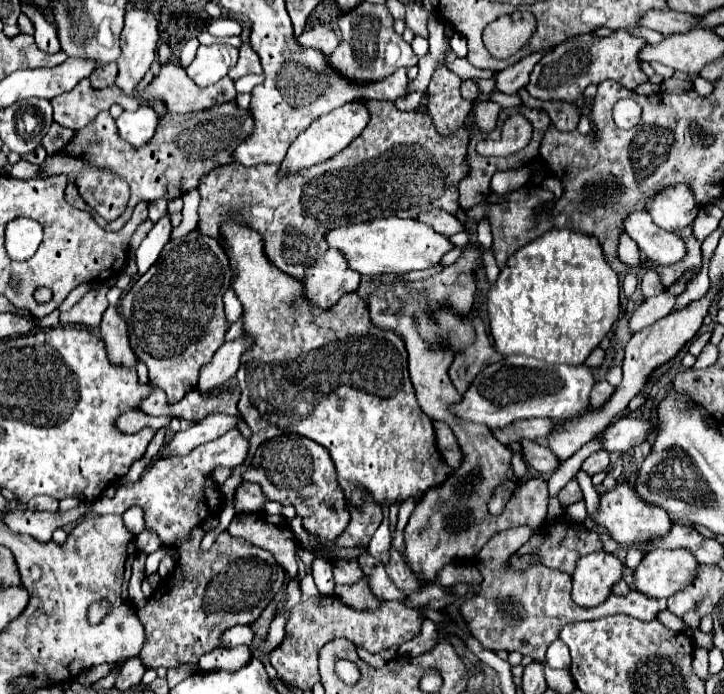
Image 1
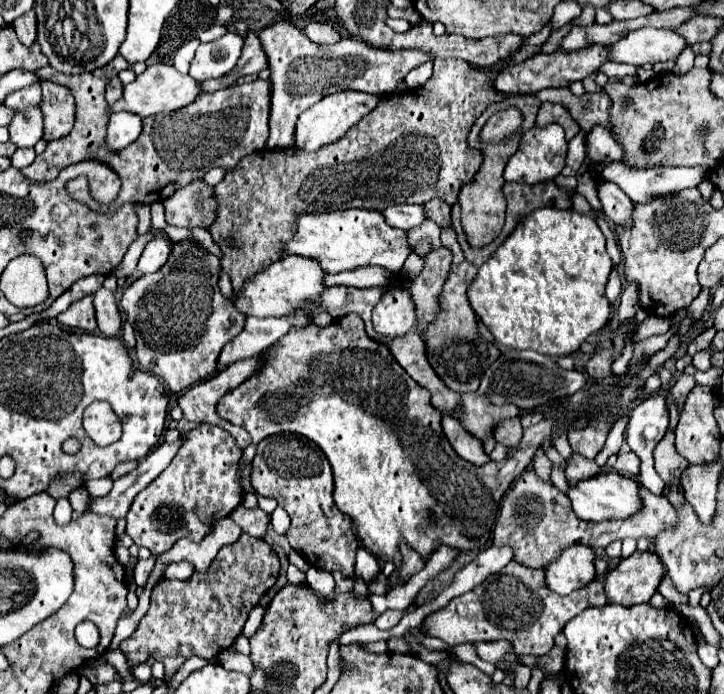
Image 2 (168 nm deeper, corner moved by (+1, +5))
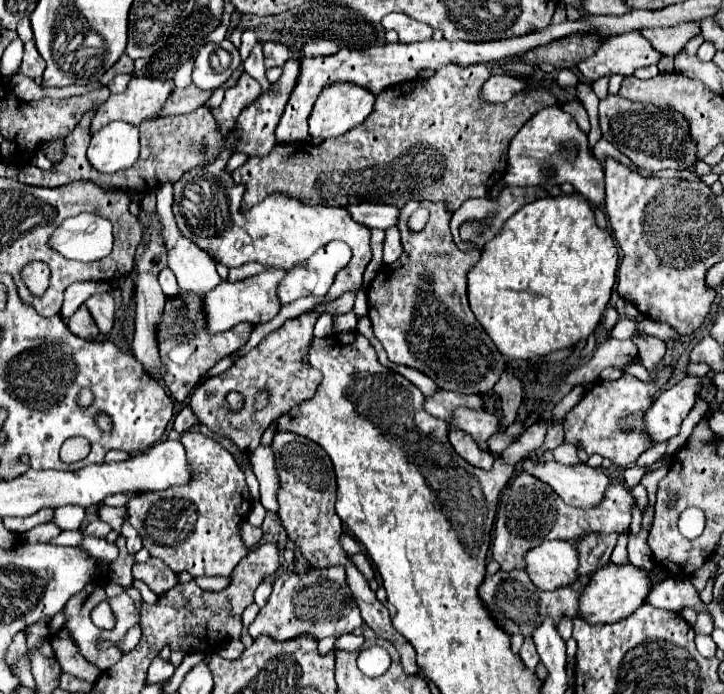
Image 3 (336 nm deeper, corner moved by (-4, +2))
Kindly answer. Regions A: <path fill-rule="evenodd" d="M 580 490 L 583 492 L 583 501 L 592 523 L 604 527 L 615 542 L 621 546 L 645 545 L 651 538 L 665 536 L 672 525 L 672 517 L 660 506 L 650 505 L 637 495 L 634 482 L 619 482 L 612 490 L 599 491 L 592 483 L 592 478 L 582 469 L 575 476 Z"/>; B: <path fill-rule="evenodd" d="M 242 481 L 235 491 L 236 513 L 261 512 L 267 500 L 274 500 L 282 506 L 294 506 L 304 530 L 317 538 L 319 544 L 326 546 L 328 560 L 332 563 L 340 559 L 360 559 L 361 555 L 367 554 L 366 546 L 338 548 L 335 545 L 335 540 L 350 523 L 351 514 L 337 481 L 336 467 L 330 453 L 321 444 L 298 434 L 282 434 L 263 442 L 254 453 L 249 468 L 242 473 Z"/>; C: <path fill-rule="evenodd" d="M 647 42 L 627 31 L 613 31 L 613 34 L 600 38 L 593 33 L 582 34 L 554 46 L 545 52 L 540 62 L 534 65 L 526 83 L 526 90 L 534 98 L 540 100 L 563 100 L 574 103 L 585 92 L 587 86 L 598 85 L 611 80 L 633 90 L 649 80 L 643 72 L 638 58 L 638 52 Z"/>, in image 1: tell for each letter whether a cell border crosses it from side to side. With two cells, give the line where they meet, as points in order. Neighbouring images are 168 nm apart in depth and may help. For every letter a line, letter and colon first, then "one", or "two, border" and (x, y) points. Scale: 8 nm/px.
A: two, border (600, 491), (598, 493), (597, 512), (589, 516)
B: two, border (243, 481), (256, 483), (267, 499)
C: one

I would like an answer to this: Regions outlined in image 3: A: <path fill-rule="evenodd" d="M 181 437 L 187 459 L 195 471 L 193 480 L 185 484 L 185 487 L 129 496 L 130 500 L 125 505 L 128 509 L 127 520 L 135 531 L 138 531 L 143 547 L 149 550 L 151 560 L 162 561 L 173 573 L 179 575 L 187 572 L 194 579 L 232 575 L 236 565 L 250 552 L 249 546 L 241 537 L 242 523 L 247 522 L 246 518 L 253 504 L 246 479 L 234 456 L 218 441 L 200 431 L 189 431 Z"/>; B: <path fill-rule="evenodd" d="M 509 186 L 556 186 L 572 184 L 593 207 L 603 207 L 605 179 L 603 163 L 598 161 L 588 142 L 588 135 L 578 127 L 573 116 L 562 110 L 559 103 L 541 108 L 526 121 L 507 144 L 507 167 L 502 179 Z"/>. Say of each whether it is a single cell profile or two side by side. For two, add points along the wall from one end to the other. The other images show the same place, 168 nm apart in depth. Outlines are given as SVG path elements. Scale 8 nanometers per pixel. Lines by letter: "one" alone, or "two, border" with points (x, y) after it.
A: one
B: one

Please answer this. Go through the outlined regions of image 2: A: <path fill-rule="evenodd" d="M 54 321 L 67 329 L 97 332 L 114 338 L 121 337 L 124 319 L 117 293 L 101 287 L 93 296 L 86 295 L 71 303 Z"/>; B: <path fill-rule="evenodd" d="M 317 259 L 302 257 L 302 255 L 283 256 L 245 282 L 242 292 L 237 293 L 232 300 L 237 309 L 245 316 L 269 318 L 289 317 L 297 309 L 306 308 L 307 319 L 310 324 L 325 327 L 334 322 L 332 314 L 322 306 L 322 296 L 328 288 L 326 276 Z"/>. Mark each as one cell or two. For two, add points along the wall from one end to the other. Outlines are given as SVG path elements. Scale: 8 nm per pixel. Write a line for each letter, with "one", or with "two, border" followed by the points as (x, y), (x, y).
A: two, border (93, 296), (92, 302), (97, 331)
B: one

